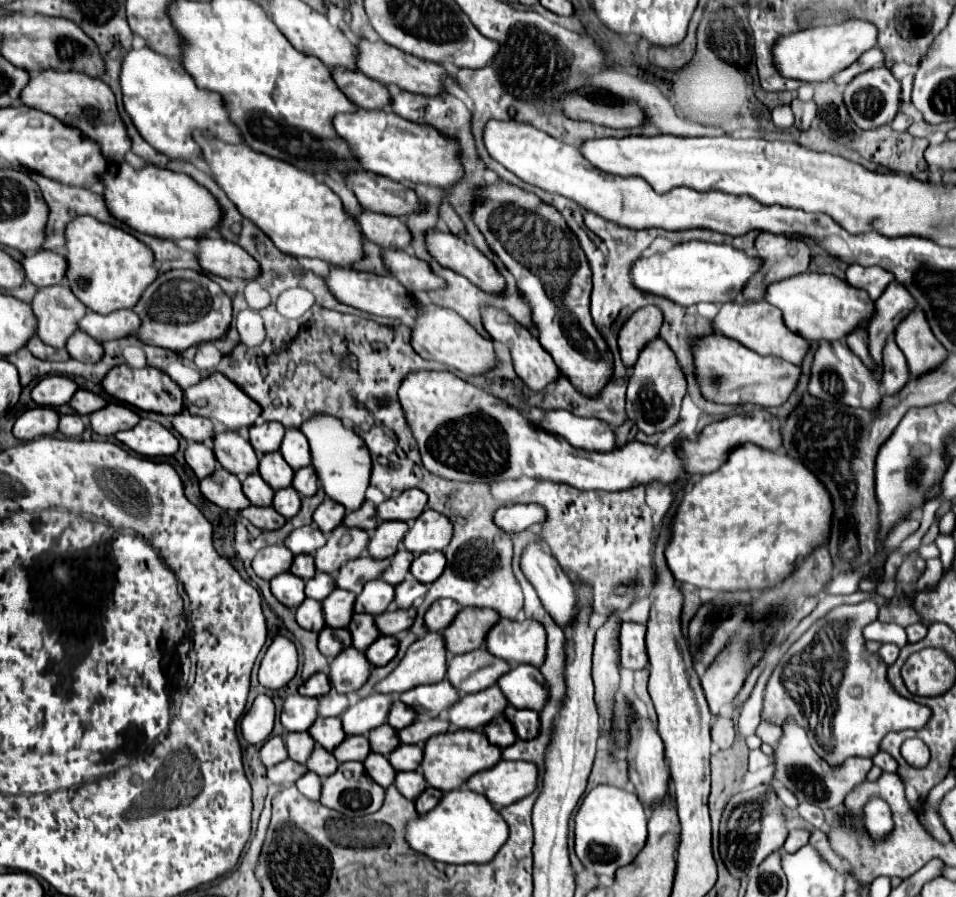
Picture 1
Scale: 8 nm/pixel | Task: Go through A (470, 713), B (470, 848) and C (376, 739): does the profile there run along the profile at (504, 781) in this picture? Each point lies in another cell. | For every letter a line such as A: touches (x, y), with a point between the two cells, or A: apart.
A: apart
B: touches (482, 795)
C: apart

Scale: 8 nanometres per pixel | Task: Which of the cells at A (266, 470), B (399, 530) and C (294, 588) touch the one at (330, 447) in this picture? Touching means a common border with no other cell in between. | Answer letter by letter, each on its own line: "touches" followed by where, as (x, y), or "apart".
A: apart
B: apart
C: apart

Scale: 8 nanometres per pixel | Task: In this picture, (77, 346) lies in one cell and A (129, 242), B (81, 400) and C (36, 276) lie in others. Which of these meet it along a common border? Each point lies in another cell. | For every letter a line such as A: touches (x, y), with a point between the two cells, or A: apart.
A: apart
B: apart
C: apart

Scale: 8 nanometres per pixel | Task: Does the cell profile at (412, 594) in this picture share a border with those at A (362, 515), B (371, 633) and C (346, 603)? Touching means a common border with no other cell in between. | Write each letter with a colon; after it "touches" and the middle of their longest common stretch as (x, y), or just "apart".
A: apart
B: apart
C: apart

